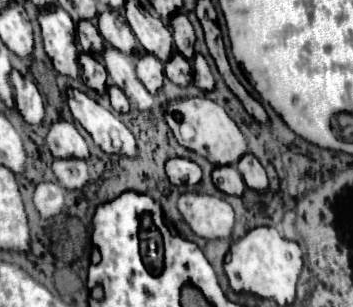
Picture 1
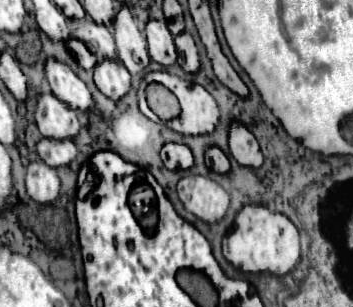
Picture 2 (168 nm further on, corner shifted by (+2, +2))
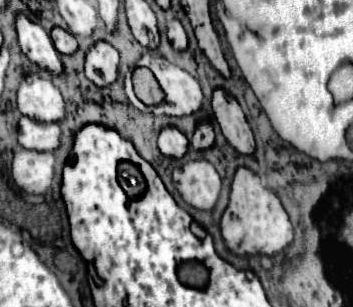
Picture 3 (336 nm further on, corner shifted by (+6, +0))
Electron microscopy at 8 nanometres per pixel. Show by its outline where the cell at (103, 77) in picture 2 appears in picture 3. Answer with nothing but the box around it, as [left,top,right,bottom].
[85,43,119,87]

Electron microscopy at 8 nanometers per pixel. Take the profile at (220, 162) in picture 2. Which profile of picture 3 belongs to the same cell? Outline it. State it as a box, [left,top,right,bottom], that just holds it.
[191,123,215,151]

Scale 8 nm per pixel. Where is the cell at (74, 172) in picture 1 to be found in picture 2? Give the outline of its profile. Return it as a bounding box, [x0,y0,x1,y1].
[35,137,77,167]

